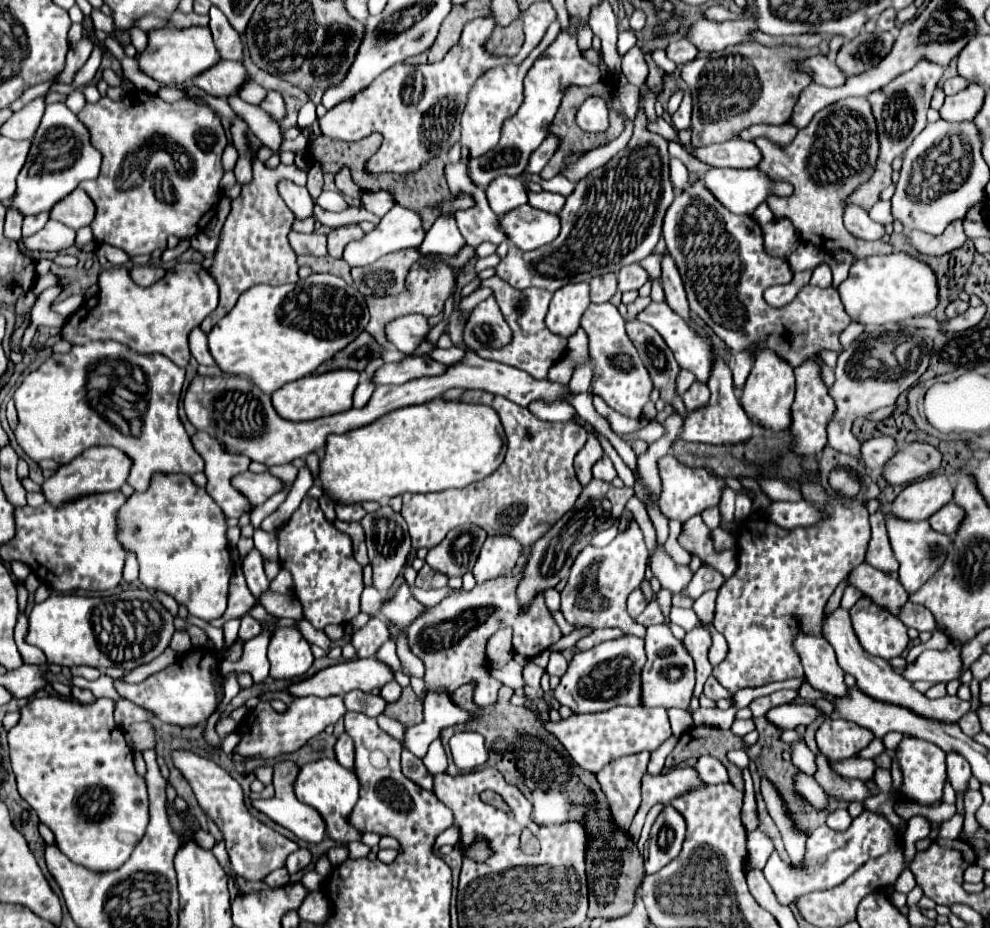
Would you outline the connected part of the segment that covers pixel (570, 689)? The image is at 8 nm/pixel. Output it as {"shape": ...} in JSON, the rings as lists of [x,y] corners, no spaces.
{"shape":[[[621,636],[591,650],[577,652],[553,696],[573,712],[603,712],[615,706],[641,706],[641,670],[647,662],[643,638]]]}

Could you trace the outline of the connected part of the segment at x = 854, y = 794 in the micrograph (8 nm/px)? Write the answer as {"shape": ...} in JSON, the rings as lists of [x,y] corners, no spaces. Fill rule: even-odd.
{"shape":[[[817,756],[815,760],[819,768],[815,774],[815,780],[829,796],[835,796],[837,800],[845,800],[845,802],[861,802],[869,796],[869,790],[863,780],[851,780],[835,774],[829,768],[829,762],[825,756]]]}

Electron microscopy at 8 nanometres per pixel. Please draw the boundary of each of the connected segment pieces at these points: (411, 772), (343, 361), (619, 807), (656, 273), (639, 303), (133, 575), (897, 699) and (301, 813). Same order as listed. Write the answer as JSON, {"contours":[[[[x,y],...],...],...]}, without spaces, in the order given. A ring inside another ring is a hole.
{"contours":[[[[403,750],[401,766],[403,766],[403,774],[409,780],[413,780],[417,786],[421,786],[425,790],[433,790],[433,776],[429,774],[429,770],[425,768],[425,764],[417,756],[411,756],[411,752]]],[[[361,332],[357,340],[353,340],[347,348],[343,348],[341,352],[337,352],[331,360],[323,362],[317,368],[317,374],[335,370],[335,368],[351,368],[357,372],[363,372],[365,366],[373,360],[373,358],[381,358],[383,354],[383,346],[369,334],[369,332]]],[[[651,752],[623,756],[607,764],[597,780],[611,804],[613,818],[621,828],[629,828],[641,804],[641,778],[647,772]]],[[[651,254],[645,260],[641,260],[639,264],[649,272],[651,278],[659,278],[661,276],[661,254]]],[[[637,297],[634,302],[627,305],[627,320],[633,321],[636,319],[636,316],[638,313],[640,313],[642,310],[644,310],[650,303],[651,298],[648,297]]],[[[128,552],[123,569],[123,579],[127,583],[132,583],[138,579],[139,565],[135,555],[132,552]]],[[[839,606],[835,612],[825,614],[823,624],[821,624],[821,634],[823,634],[823,638],[827,638],[827,642],[833,646],[833,650],[835,650],[835,654],[837,654],[839,666],[841,666],[847,674],[851,674],[851,676],[857,678],[857,688],[859,688],[861,692],[865,692],[867,696],[871,696],[871,698],[875,698],[875,700],[881,700],[881,702],[907,706],[907,708],[911,708],[913,712],[917,712],[917,714],[921,714],[921,716],[935,718],[935,720],[943,720],[943,722],[959,722],[959,718],[969,712],[971,704],[969,704],[969,702],[963,702],[959,696],[945,696],[945,698],[939,698],[939,700],[929,700],[925,694],[913,690],[911,682],[905,680],[899,672],[895,672],[895,670],[889,666],[887,660],[867,654],[867,652],[861,648],[861,644],[857,642],[855,630],[851,628],[849,612],[847,612],[845,608]]],[[[293,762],[275,764],[275,798],[271,800],[255,800],[253,806],[267,814],[273,822],[291,830],[299,840],[305,842],[321,842],[325,836],[323,818],[315,808],[299,802],[293,794],[293,782],[299,774],[299,766]]]]}

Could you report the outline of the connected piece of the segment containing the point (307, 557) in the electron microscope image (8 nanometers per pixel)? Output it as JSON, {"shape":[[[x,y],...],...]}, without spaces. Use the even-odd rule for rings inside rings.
{"shape":[[[305,496],[289,522],[277,532],[279,562],[293,574],[293,592],[303,606],[303,616],[323,630],[327,624],[347,624],[359,614],[363,568],[353,558],[351,538],[323,516],[315,498]]]}

